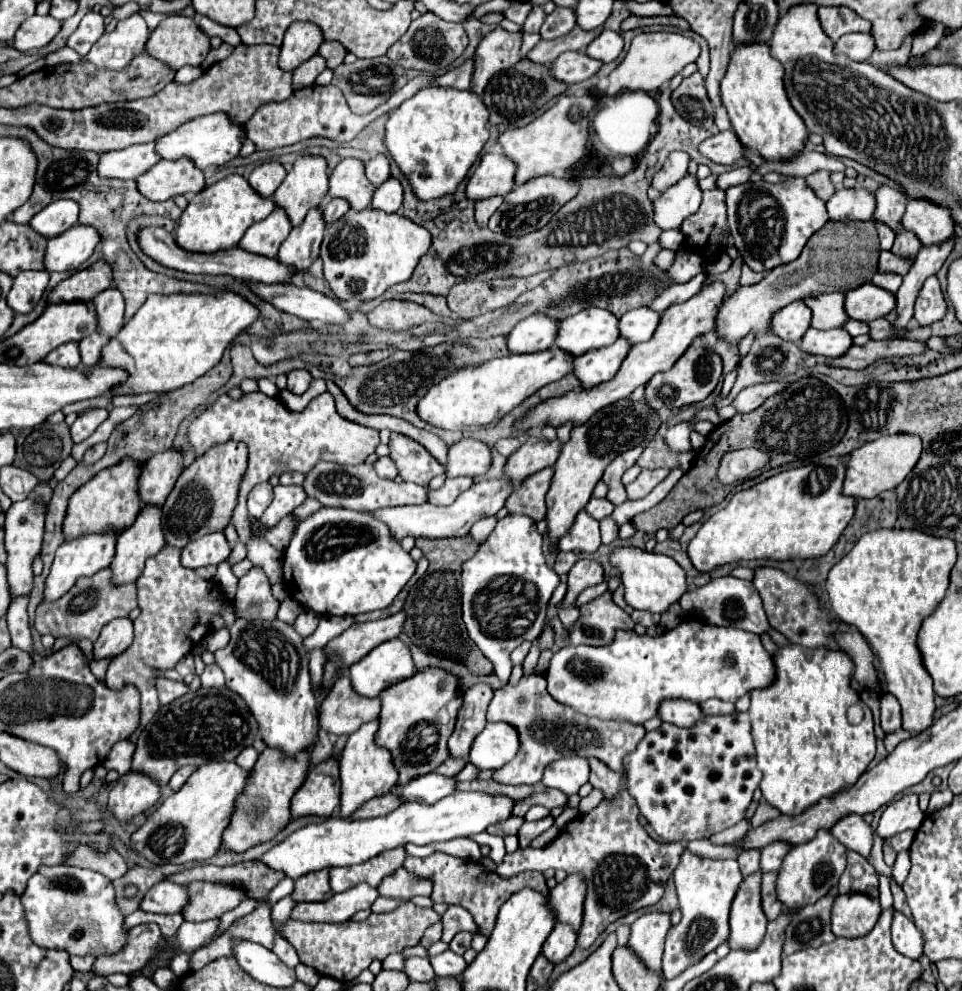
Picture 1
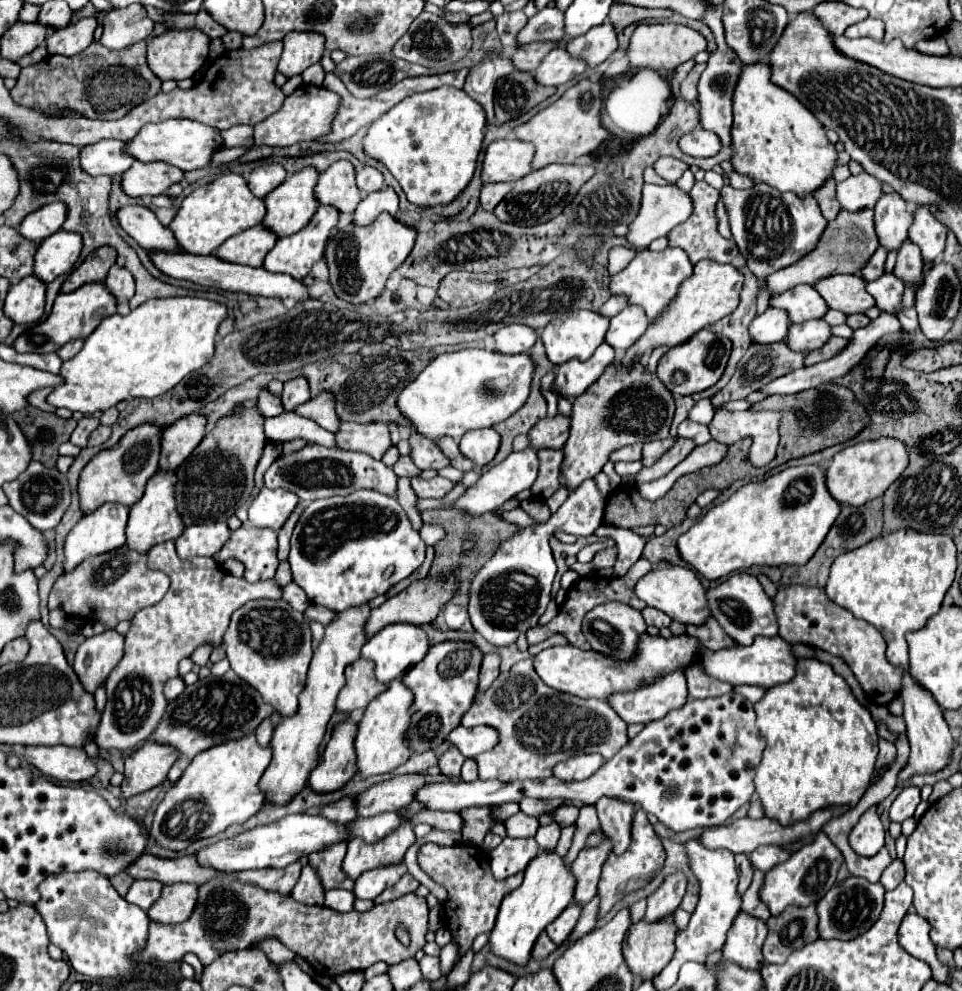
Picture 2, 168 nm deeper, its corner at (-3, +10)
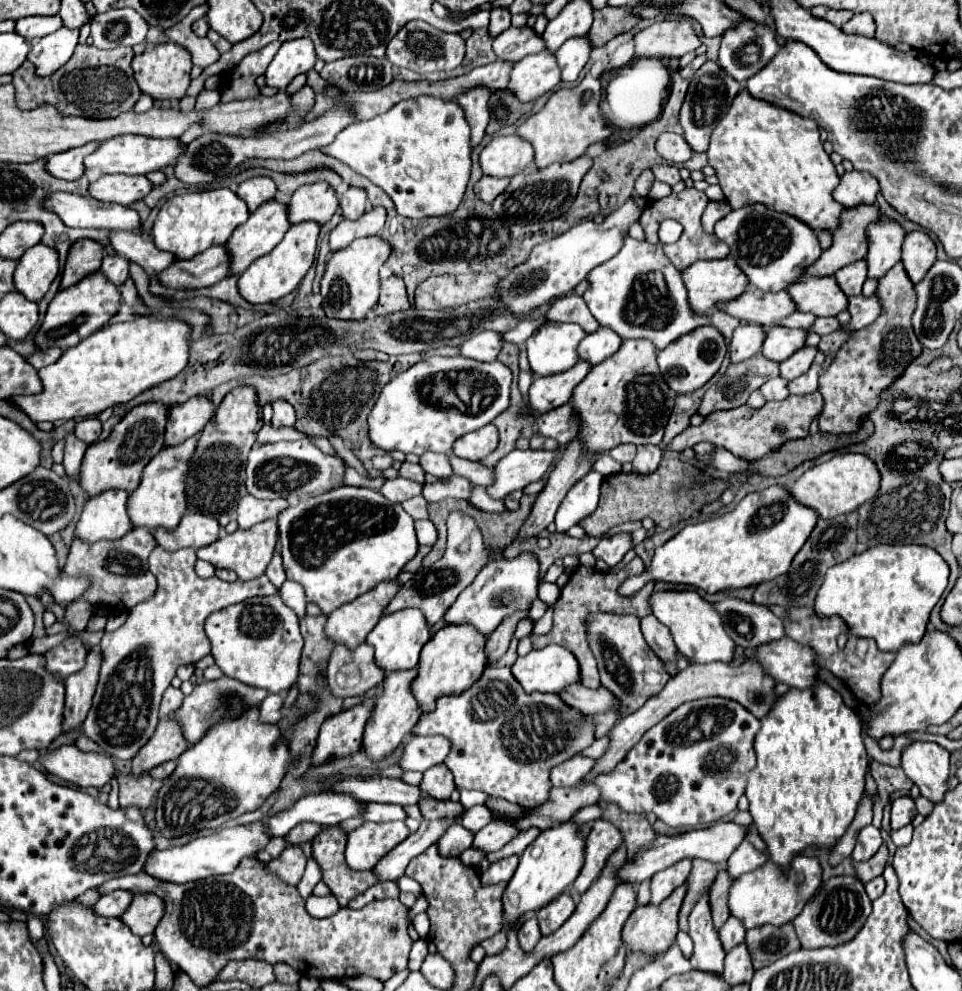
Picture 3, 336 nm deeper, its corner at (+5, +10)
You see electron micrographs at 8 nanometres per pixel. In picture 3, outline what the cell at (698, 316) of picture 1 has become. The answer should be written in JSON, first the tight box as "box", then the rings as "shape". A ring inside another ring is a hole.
{"box":[681,260,749,314],"shape":[[[699,260],[681,272],[689,292],[691,310],[705,314],[715,308],[717,302],[733,300],[749,286],[747,276],[737,268],[735,260]]]}

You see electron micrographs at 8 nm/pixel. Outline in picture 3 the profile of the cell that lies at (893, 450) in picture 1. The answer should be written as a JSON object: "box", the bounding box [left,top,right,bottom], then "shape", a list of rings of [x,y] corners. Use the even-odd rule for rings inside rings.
{"box":[789,454,879,520],"shape":[[[843,454],[835,456],[829,462],[813,466],[807,470],[795,484],[789,486],[789,494],[807,508],[813,508],[819,518],[827,520],[839,514],[849,514],[857,510],[861,504],[871,500],[879,490],[879,470],[877,466],[863,454]]]}

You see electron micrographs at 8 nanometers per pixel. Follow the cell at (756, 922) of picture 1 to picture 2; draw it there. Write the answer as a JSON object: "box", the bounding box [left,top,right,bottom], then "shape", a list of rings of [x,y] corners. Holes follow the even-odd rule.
{"box":[723,912,767,968],"shape":[[[739,912],[731,930],[727,932],[727,942],[723,946],[723,958],[739,964],[741,968],[761,968],[763,954],[761,946],[767,936],[767,922]]]}

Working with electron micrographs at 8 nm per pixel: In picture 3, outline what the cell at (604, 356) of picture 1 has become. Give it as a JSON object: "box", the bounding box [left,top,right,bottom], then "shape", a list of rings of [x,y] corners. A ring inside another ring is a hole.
{"box":[525,362,591,414],"shape":[[[577,362],[573,368],[561,374],[535,378],[529,388],[529,400],[525,404],[529,414],[545,414],[557,406],[563,406],[571,400],[573,388],[583,380],[583,376],[591,370],[587,362]]]}

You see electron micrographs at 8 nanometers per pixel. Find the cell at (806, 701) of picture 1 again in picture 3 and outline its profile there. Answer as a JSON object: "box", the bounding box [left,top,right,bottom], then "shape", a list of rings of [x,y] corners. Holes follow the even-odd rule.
{"box":[745,684,869,874],"shape":[[[827,684],[797,690],[791,688],[773,710],[761,720],[761,730],[755,738],[757,764],[747,776],[745,796],[749,798],[749,814],[753,824],[767,844],[769,858],[787,874],[791,860],[805,848],[833,848],[855,818],[857,806],[865,790],[865,772],[869,756],[861,738],[861,720],[847,708],[841,696]]]}

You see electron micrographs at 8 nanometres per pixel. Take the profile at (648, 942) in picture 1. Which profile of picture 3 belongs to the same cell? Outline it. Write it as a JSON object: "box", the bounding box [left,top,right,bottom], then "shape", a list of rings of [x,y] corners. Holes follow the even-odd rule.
{"box":[651,858,693,904],"shape":[[[693,858],[679,860],[677,864],[657,872],[651,878],[651,904],[661,904],[677,886],[681,886],[687,880],[691,872],[691,860]]]}

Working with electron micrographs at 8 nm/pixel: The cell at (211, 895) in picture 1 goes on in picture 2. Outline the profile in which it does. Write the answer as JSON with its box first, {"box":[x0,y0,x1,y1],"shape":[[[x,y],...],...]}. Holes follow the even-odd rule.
{"box":[147,882,199,924],"shape":[[[187,882],[169,884],[163,888],[159,900],[151,906],[147,916],[149,920],[161,924],[185,922],[193,914],[193,908],[197,906],[197,896],[199,896],[199,886],[195,884]]]}

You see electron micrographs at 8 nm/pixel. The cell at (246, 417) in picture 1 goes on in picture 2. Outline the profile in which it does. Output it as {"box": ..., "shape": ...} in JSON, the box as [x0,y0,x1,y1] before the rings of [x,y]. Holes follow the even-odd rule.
{"box":[335,420,391,460],"shape":[[[339,420],[335,440],[337,446],[343,450],[363,450],[377,460],[381,460],[383,452],[391,446],[389,430],[385,424],[353,424]]]}

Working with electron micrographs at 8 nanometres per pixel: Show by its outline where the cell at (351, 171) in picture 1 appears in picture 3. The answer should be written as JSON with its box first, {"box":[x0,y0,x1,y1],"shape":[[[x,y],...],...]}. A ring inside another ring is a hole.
{"box":[287,182,339,224],"shape":[[[327,182],[305,184],[301,186],[287,204],[289,224],[299,224],[307,220],[315,220],[317,224],[325,224],[337,212],[339,204],[333,188]]]}

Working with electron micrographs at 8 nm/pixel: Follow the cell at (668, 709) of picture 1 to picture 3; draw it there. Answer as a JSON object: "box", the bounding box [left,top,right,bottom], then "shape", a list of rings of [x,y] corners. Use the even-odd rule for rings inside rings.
{"box":[559,684,619,714],"shape":[[[571,684],[569,688],[565,688],[565,692],[559,692],[559,694],[561,694],[561,700],[565,700],[565,704],[585,714],[607,712],[609,708],[619,712],[617,698],[611,692],[607,692],[603,686],[597,690],[591,690],[591,688],[585,688],[583,684]]]}

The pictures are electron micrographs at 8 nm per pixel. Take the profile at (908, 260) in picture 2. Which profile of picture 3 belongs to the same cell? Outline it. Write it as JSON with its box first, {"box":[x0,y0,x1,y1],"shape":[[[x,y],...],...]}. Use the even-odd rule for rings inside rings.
{"box":[819,262,923,436],"shape":[[[901,262],[879,280],[875,296],[881,300],[881,318],[869,324],[869,328],[849,336],[849,340],[835,354],[831,366],[823,370],[819,378],[819,392],[825,400],[823,412],[819,416],[821,432],[835,436],[857,432],[863,418],[867,418],[869,412],[877,408],[881,392],[885,392],[885,388],[889,388],[893,380],[905,372],[907,364],[911,364],[923,350],[911,326],[911,314],[915,312],[917,298]]]}

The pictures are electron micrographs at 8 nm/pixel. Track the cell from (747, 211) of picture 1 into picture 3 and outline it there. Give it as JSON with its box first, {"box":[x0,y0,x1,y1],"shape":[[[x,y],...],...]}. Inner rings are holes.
{"box":[715,204,821,292],"shape":[[[763,204],[731,210],[715,224],[715,236],[731,248],[731,258],[747,274],[749,282],[765,292],[779,292],[799,282],[803,272],[817,262],[821,246],[817,234],[793,216],[765,208]]]}

